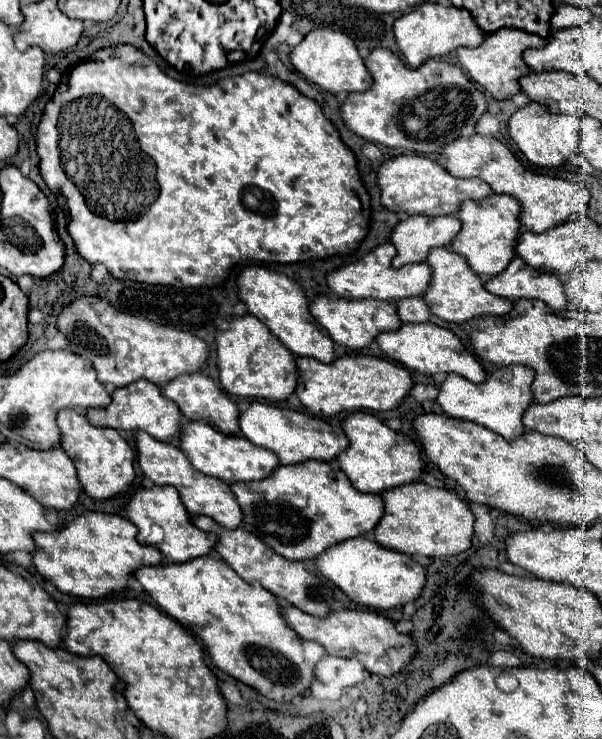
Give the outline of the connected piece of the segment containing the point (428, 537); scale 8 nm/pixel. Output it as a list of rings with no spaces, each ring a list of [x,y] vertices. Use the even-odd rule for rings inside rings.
[[[418,480],[406,486],[398,486],[382,494],[386,512],[374,528],[374,540],[390,550],[410,556],[456,556],[472,546],[474,514],[458,494],[446,488],[432,488]]]

